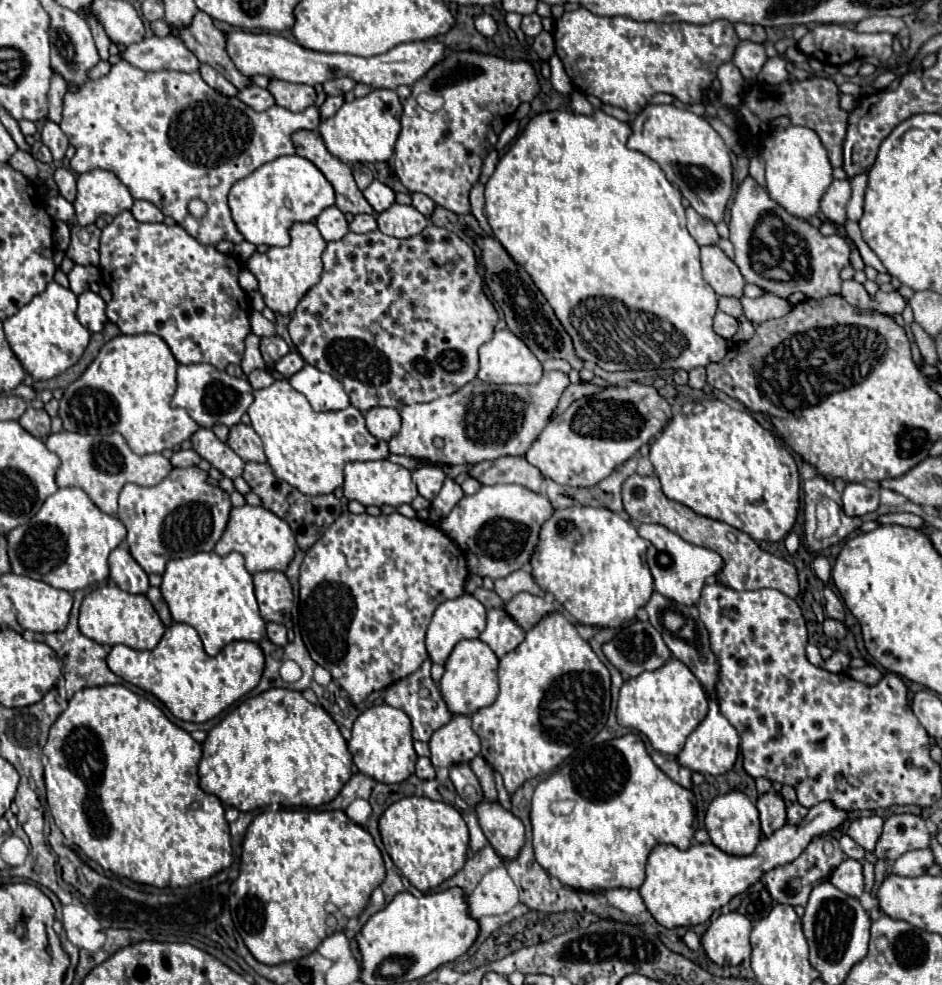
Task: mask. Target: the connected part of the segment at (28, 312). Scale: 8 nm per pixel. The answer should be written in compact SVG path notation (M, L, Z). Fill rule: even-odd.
M50 282L42 294L36 294L24 308L4 320L6 340L34 380L48 380L62 374L84 354L90 332L78 322L76 306L78 300L72 290L60 286L58 282Z

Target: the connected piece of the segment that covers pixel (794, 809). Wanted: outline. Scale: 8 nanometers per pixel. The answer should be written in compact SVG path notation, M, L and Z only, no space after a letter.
M794 802L794 804L790 804L786 818L788 818L790 824L798 824L806 814L808 814L808 808L806 806L800 806L798 802Z

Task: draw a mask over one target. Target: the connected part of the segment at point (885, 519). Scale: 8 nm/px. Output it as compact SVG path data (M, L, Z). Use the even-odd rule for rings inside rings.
M884 514L878 518L880 524L900 524L900 526L908 526L908 528L924 528L924 520L916 514Z

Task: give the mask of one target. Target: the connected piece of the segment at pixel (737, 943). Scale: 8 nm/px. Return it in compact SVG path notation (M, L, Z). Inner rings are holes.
M740 912L720 914L702 934L702 948L714 964L738 966L750 958L752 924Z

